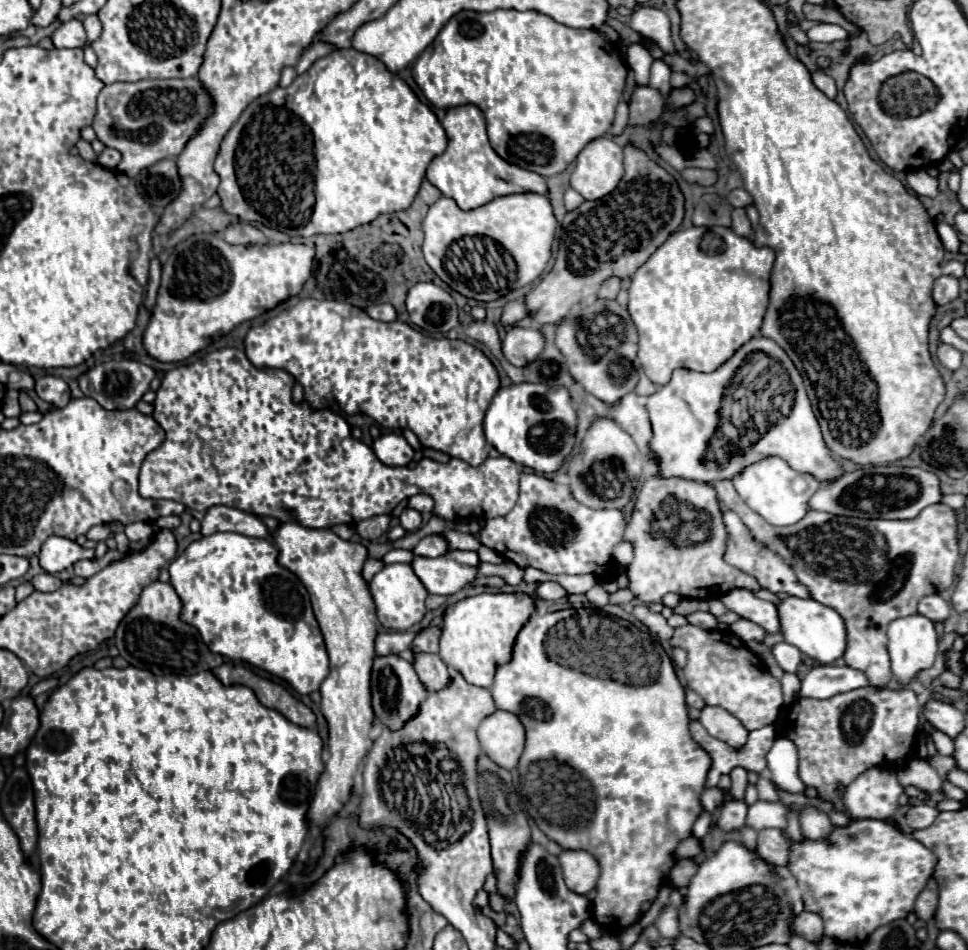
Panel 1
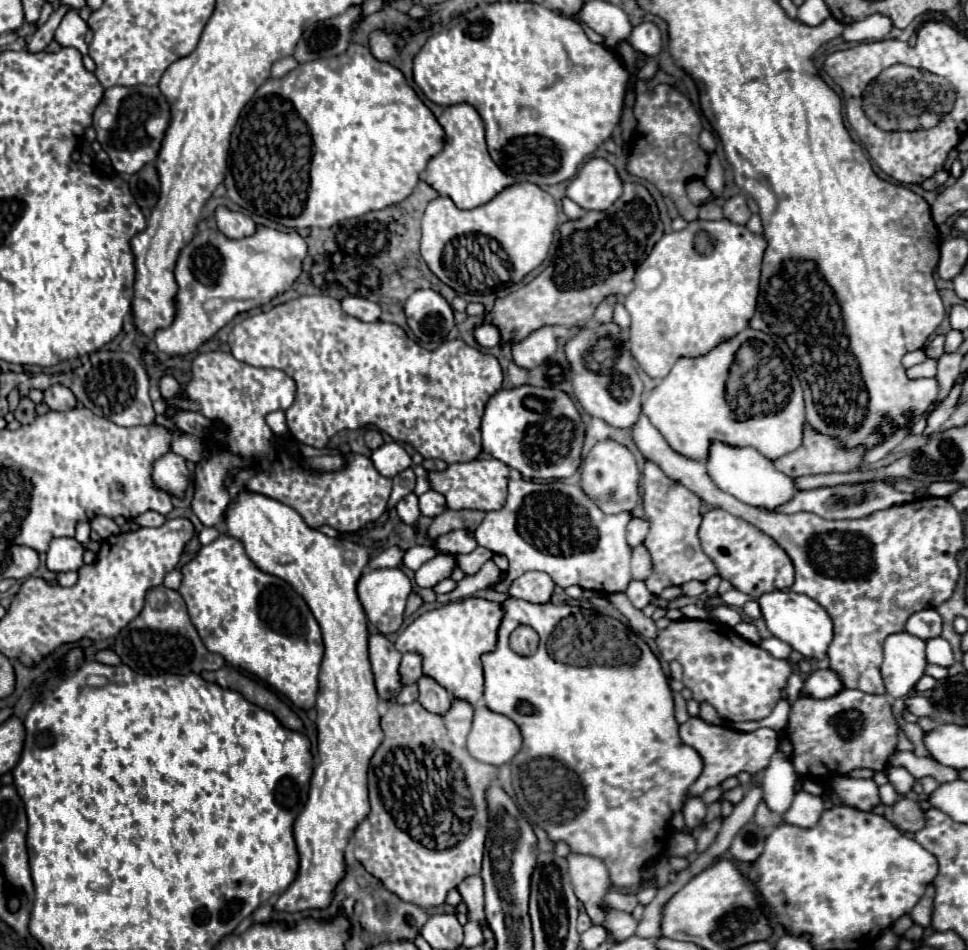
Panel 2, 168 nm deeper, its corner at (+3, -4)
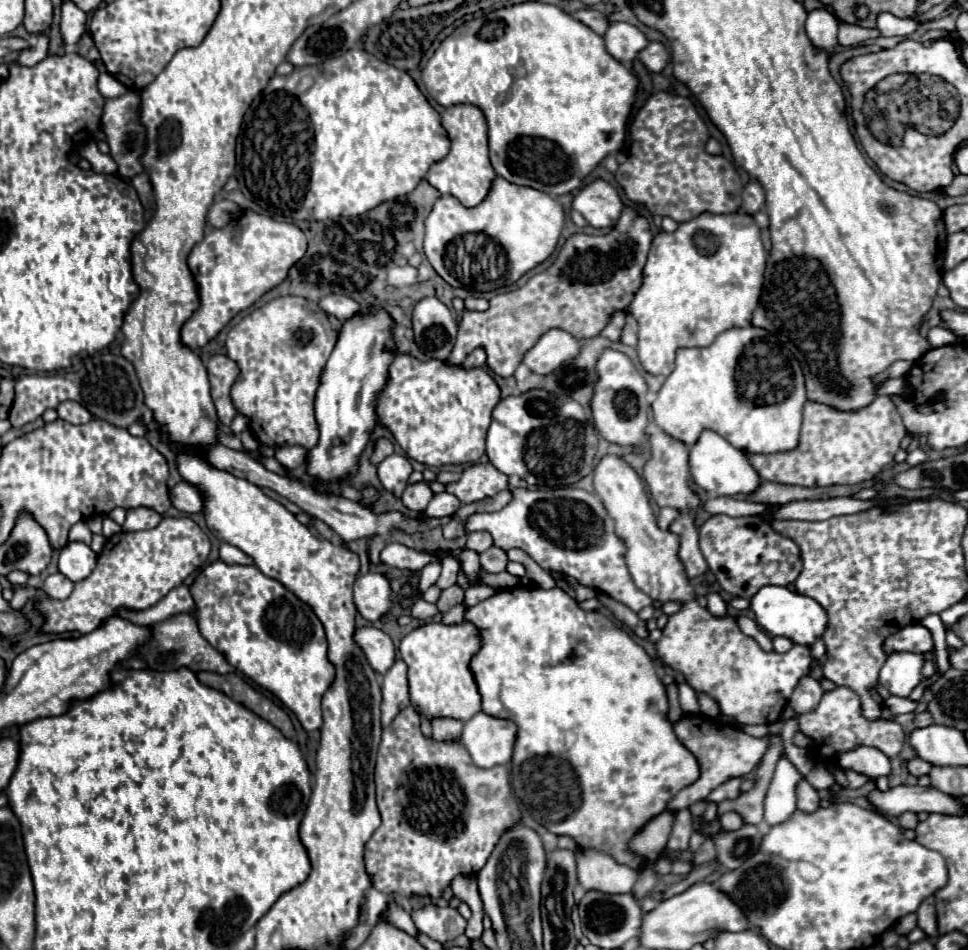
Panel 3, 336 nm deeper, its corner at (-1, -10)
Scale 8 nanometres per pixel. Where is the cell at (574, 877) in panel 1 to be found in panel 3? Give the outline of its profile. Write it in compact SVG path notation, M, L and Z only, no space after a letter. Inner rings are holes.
M579 850L577 878L585 890L597 890L603 894L631 894L637 872L617 864L611 856L597 850Z

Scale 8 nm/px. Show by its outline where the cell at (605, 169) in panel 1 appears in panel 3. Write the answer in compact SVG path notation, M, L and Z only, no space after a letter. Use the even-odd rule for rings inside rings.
M597 178L579 190L573 208L581 212L591 226L611 228L623 210L623 202L619 192L607 180Z

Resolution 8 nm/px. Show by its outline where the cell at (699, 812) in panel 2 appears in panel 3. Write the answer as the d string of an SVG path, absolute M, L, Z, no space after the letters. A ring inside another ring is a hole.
M679 810L675 824L673 824L673 832L669 836L669 842L665 846L665 850L675 850L675 852L683 852L689 848L689 838L695 832L693 826L693 814L689 810Z

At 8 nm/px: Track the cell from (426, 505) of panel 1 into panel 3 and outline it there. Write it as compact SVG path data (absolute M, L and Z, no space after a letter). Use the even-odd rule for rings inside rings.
M441 492L431 498L429 506L425 508L425 516L427 518L449 518L459 510L459 506L461 506L461 502L453 494Z

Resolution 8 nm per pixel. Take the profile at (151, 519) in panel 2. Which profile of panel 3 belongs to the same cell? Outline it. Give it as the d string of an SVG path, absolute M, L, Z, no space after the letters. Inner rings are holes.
M135 508L127 510L127 520L123 524L125 532L135 532L135 530L147 530L155 528L161 522L161 514L157 514L151 508Z

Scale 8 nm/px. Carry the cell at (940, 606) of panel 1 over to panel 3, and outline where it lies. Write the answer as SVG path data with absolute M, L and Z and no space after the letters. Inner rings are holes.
M909 624L885 640L885 652L931 652L933 636L923 624Z

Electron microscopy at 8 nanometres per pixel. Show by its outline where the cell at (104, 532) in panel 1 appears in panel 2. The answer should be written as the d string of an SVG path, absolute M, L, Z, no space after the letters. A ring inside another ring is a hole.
M97 516L91 520L91 528L101 536L101 538L109 538L111 534L119 534L121 528L107 516Z

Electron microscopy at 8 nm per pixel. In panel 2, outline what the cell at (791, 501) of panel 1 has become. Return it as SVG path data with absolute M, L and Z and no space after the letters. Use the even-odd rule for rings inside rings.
M711 442L705 464L707 464L707 474L715 482L715 486L745 504L763 510L773 510L775 506L791 500L795 494L793 478L779 474L773 462L767 460L763 454L759 454L755 448L747 448L747 446L739 448L739 446L729 446L725 442Z

